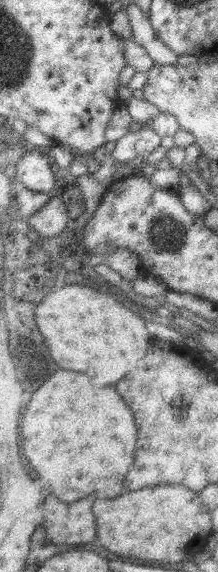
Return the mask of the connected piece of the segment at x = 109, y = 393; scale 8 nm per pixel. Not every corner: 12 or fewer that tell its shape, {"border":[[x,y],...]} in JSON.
{"border":[[56,371],[20,421],[64,503],[118,497],[136,423],[114,387]]}

